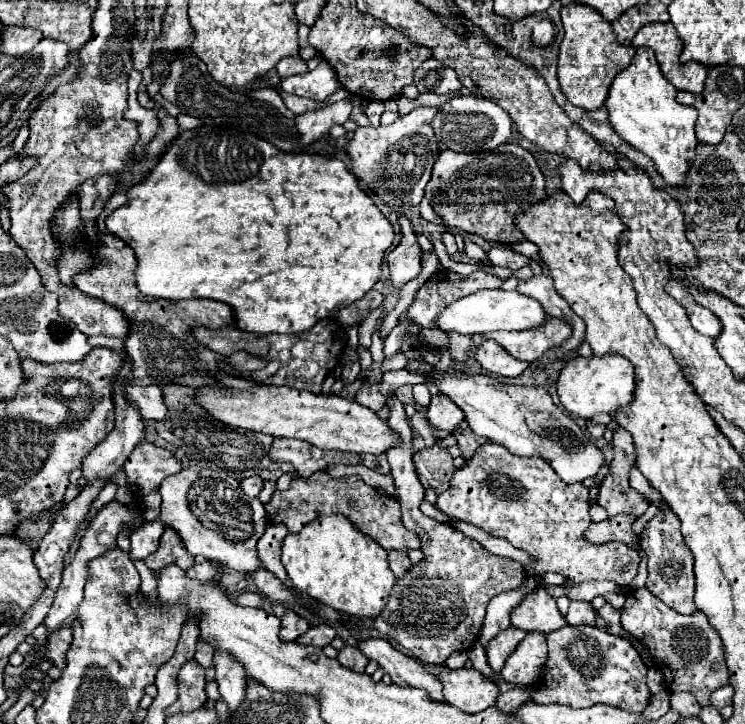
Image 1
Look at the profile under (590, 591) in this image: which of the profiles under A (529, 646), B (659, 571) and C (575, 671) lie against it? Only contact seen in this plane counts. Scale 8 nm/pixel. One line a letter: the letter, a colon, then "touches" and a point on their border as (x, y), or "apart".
A: apart
B: apart
C: apart

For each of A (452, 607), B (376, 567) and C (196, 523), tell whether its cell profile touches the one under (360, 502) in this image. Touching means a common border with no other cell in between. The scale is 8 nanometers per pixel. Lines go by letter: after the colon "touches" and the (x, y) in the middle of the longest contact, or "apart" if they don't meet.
A: touches (404, 525)
B: touches (349, 522)
C: touches (266, 514)

